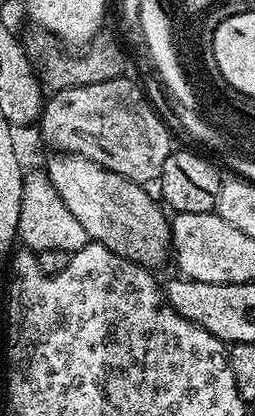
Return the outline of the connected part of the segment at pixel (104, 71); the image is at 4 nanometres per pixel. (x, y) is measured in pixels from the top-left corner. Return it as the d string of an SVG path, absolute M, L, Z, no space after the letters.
M35 26L28 28L25 33L21 33L21 44L41 83L49 91L60 91L74 86L112 81L119 79L125 73L123 72L126 66L125 49L117 35L114 32L113 34L108 32L106 28L100 29L95 38L85 47L84 52L86 54L81 60L76 56L64 55L65 47L57 41L56 36L50 34L44 28Z

